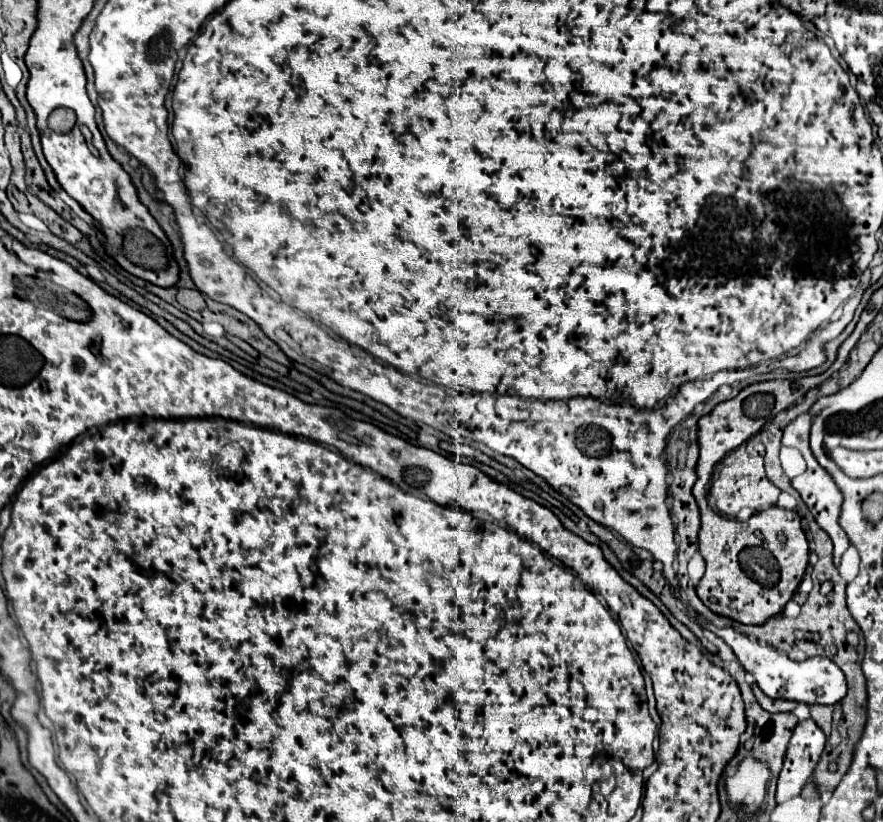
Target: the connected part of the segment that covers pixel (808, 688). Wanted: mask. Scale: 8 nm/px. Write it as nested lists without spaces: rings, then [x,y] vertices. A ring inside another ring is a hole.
[[[708,623],[706,629],[716,633],[726,645],[732,647],[732,651],[736,653],[742,667],[754,675],[758,687],[772,699],[790,699],[790,701],[808,703],[808,705],[812,705],[812,703],[834,705],[846,695],[844,673],[828,657],[810,657],[806,661],[792,661],[788,655],[782,655],[768,645],[760,645],[734,629],[718,629],[712,623]]]

